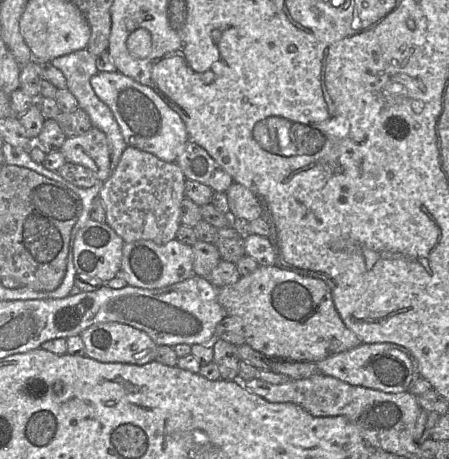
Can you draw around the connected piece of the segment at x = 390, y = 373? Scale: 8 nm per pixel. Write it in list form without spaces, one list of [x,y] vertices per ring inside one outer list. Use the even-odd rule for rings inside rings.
[[[389,342],[361,343],[353,349],[331,355],[316,364],[323,375],[387,393],[406,392],[420,377],[417,362],[411,353],[405,347]]]

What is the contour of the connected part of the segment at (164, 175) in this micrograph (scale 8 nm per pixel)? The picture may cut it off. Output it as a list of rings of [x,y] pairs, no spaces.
[[[126,147],[120,161],[110,177],[103,183],[100,199],[106,210],[106,222],[125,243],[151,240],[157,244],[167,243],[176,238],[181,224],[181,204],[185,198],[186,178],[180,167],[160,160],[153,154]]]

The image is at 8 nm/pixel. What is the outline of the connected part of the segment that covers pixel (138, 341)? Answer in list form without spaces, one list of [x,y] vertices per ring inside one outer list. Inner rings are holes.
[[[119,322],[92,325],[80,336],[85,355],[103,363],[144,365],[154,361],[158,351],[147,333]]]

